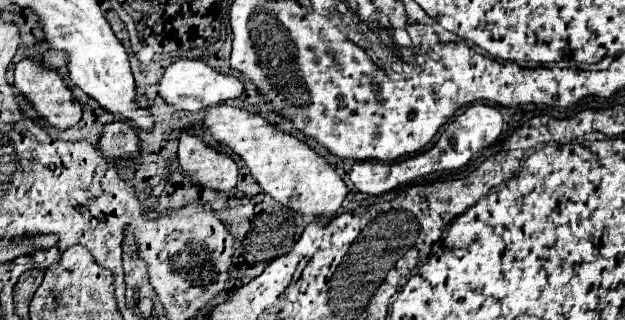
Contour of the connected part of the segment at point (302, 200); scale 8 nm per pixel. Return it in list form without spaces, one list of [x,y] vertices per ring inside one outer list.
[[[224,104],[210,106],[208,110],[204,110],[202,130],[234,154],[238,154],[250,168],[252,178],[264,190],[264,194],[290,208],[292,212],[314,218],[328,218],[338,212],[342,200],[348,194],[342,178],[322,156],[318,156],[302,140],[276,130],[258,114],[250,114],[242,108]]]

